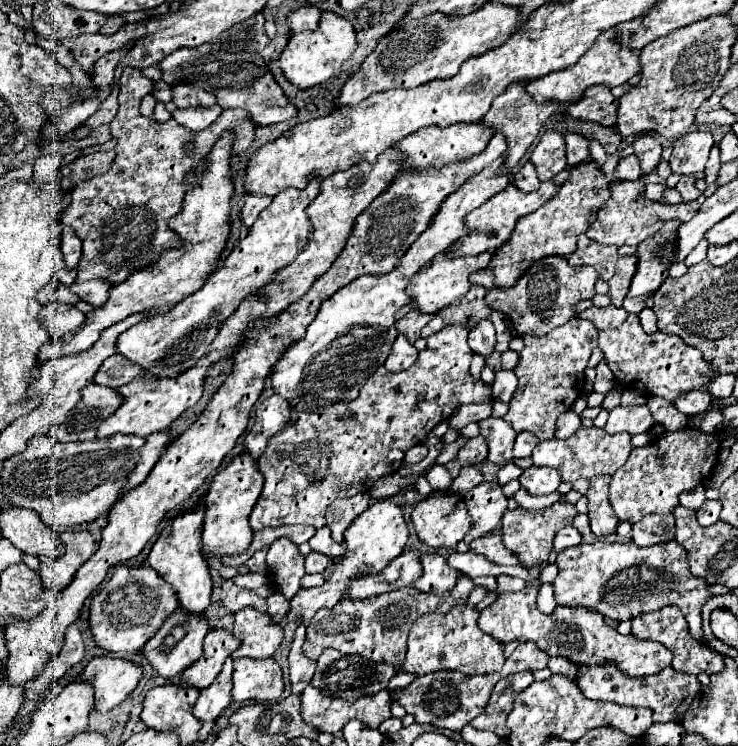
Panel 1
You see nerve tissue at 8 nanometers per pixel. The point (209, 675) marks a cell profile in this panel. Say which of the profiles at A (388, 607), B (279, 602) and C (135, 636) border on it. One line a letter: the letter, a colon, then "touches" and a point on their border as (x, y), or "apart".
A: apart
B: apart
C: apart

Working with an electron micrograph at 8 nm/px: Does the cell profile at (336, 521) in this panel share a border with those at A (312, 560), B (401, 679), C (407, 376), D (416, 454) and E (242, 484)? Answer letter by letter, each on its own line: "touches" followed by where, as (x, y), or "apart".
A: apart
B: apart
C: touches (340, 498)
D: apart
E: apart

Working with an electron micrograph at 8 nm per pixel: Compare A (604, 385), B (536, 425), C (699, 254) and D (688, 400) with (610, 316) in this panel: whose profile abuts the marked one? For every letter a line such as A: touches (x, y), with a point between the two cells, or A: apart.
A: apart
B: touches (588, 321)
C: apart
D: apart

